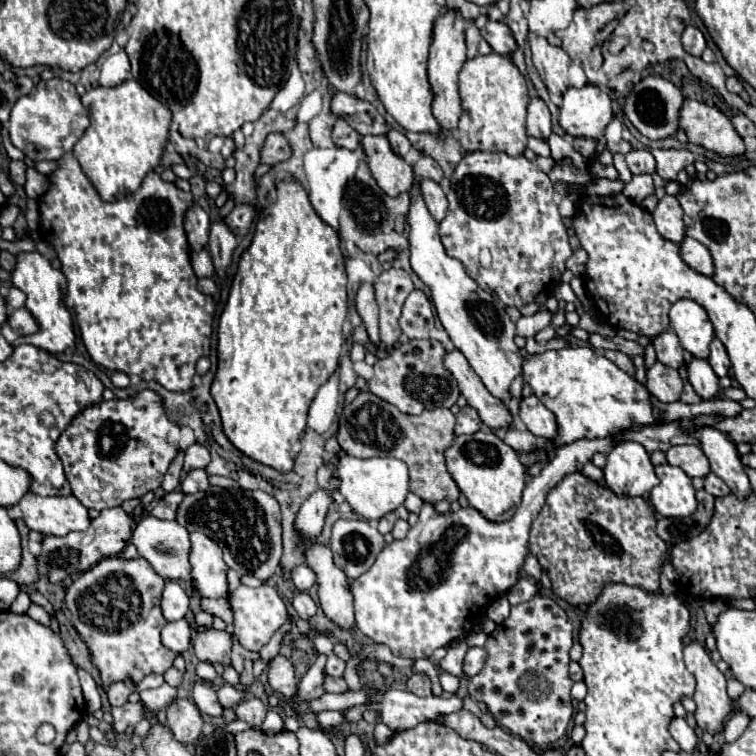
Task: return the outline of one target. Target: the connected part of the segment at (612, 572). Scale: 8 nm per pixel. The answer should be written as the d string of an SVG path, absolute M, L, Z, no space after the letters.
M571 473L567 477L563 477L563 481L549 491L547 495L547 501L545 501L545 507L541 509L541 513L537 515L537 519L533 521L533 527L531 527L531 539L529 539L529 551L537 555L539 563L543 569L549 571L549 577L551 577L551 587L553 587L553 593L563 599L565 603L571 603L571 605L579 605L579 603L593 603L597 599L597 595L601 593L601 587L605 583L625 583L625 585L633 585L633 587L641 587L645 591L659 591L659 575L661 575L661 567L665 563L665 557L667 557L667 543L655 533L655 509L649 505L649 501L645 501L643 497L617 497L611 489L607 487L601 487L597 481L593 479L587 479L585 475L581 473Z

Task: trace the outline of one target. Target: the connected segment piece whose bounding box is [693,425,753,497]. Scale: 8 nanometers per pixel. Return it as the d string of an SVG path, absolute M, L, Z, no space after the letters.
M707 425L699 427L693 435L699 437L701 449L711 463L711 471L727 483L735 497L749 497L753 491L745 475L745 467L737 457L735 443L725 433Z

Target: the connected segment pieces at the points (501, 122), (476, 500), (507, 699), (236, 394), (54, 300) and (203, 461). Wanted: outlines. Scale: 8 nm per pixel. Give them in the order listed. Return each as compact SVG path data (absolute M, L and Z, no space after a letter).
M489 53L467 59L459 73L459 95L463 117L459 121L459 143L467 153L473 151L503 151L511 157L523 155L527 149L525 115L529 105L527 81L509 57Z
M477 431L473 435L455 437L453 445L445 451L445 459L449 473L473 509L477 509L489 521L509 521L515 515L527 473L519 461L519 455L497 435Z
M535 595L531 601L523 605L511 607L511 615L497 625L497 629L489 635L485 649L487 649L487 665L481 669L479 675L469 680L468 694L473 699L487 705L493 713L497 725L509 729L513 735L519 735L525 742L529 742L537 749L545 749L565 735L567 725L573 717L573 703L571 703L571 685L569 679L569 649L573 645L573 625L563 611L563 607L547 595Z
M279 181L275 203L261 213L253 241L239 259L229 301L219 317L219 367L211 395L219 407L229 441L247 457L287 473L293 469L293 453L299 449L309 405L339 363L343 321L349 309L347 273L339 233L319 221L299 181Z
M33 251L33 253L17 255L17 267L13 271L13 279L11 281L13 281L13 285L17 289L21 289L27 295L25 307L35 317L35 321L39 325L37 333L17 338L11 343L13 347L29 343L29 345L35 345L35 347L51 353L51 355L63 353L65 349L73 347L75 345L73 323L71 323L71 315L69 315L69 311L67 311L67 307L63 303L65 301L65 293L67 293L67 279L63 277L63 273L53 269L51 263L43 255Z
M195 443L195 445L191 445L185 451L185 465L183 465L183 469L187 473L193 471L193 469L203 469L207 463L209 463L209 451L203 445Z

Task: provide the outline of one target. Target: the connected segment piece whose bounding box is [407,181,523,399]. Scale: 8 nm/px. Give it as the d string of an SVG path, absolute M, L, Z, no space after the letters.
M419 181L411 189L411 209L407 213L409 231L409 251L411 251L411 269L415 275L429 287L431 301L437 311L437 317L451 337L453 345L467 357L473 371L481 377L485 387L499 399L509 397L509 385L521 373L521 351L515 345L515 323L505 313L505 305L485 289L481 289L463 269L461 261L451 259L439 239L439 225L431 217L421 197Z

